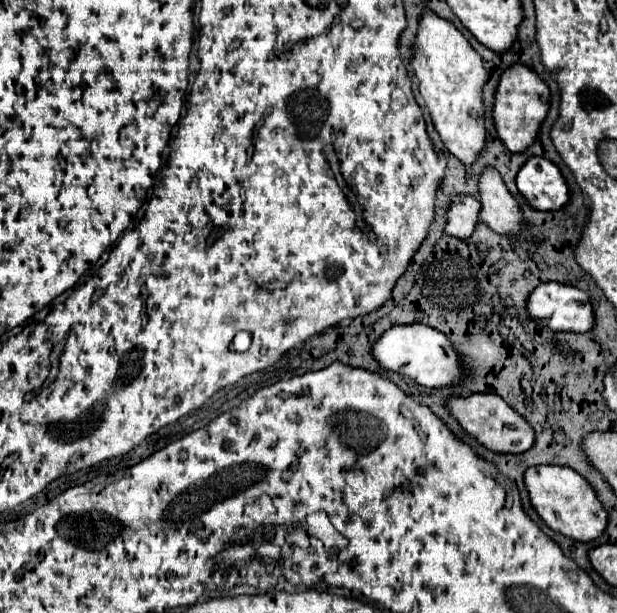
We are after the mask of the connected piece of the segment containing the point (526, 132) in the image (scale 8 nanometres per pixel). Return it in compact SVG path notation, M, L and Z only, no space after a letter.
M515 63L501 73L495 91L493 121L499 139L509 151L513 153L525 151L535 141L539 125L547 115L547 109L549 109L549 87L541 81L537 73L533 73L529 67L521 63Z

